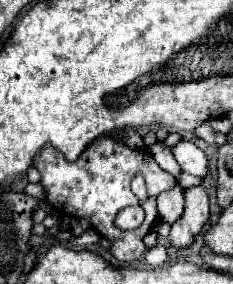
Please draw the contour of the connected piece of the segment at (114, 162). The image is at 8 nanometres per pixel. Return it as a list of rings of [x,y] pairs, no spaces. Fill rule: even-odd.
[[[101,136],[95,142],[87,146],[87,150],[75,160],[69,162],[61,152],[55,152],[55,148],[45,146],[33,160],[33,166],[41,174],[41,186],[45,188],[47,202],[63,210],[65,214],[85,218],[89,224],[111,242],[111,254],[121,262],[133,262],[139,260],[141,254],[147,250],[143,244],[143,236],[151,230],[151,226],[157,222],[157,196],[161,192],[167,192],[175,188],[177,180],[161,170],[161,166],[153,160],[153,156],[145,150],[131,150],[119,142],[115,142],[109,136]],[[135,174],[141,174],[147,182],[147,200],[141,202],[129,188]],[[125,206],[141,206],[145,210],[145,220],[137,230],[119,230],[113,220],[117,212]]]

